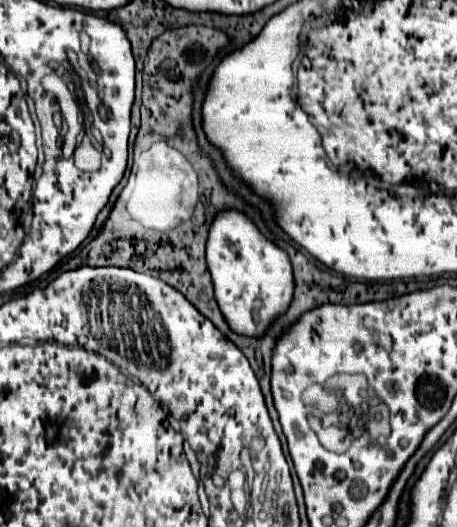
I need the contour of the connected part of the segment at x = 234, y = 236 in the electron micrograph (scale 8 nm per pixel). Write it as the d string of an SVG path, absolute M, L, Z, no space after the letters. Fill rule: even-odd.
M225 209L215 215L207 233L207 267L215 299L231 331L243 337L263 337L271 323L287 313L293 299L293 267L287 251L269 241L239 209Z

